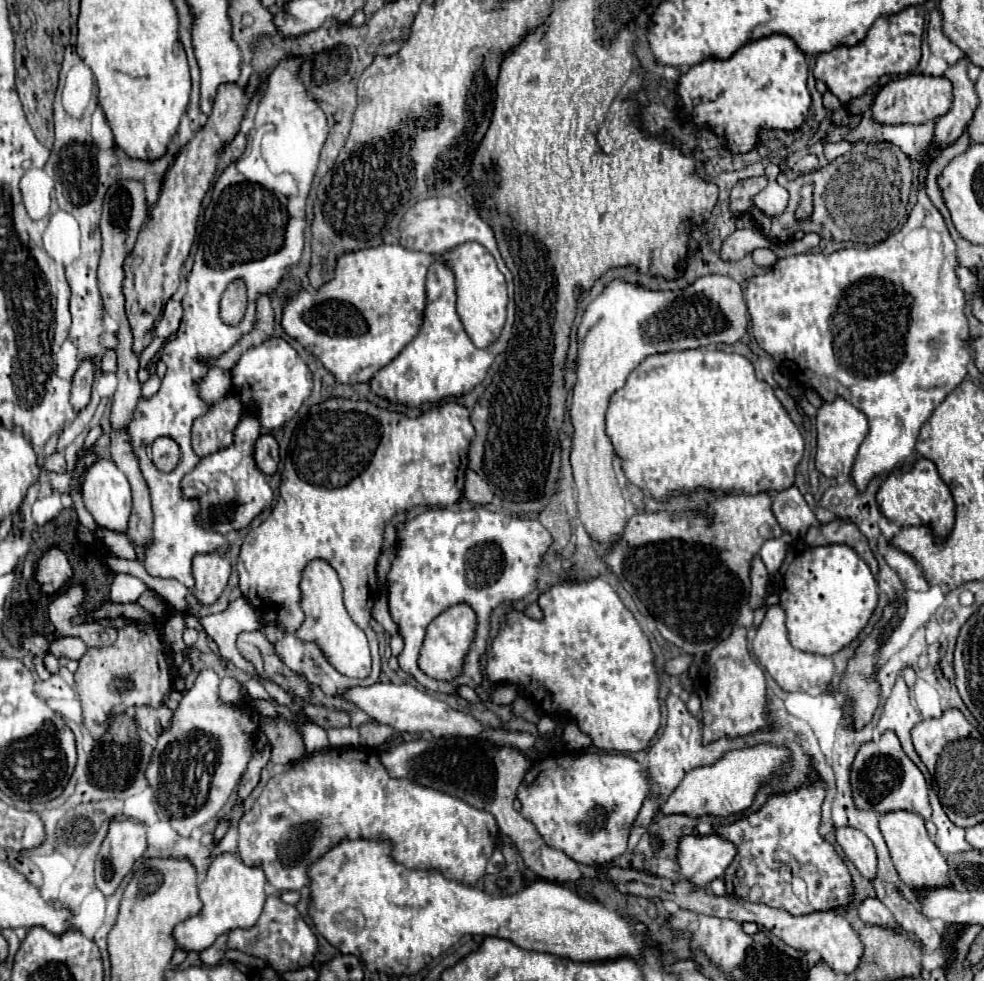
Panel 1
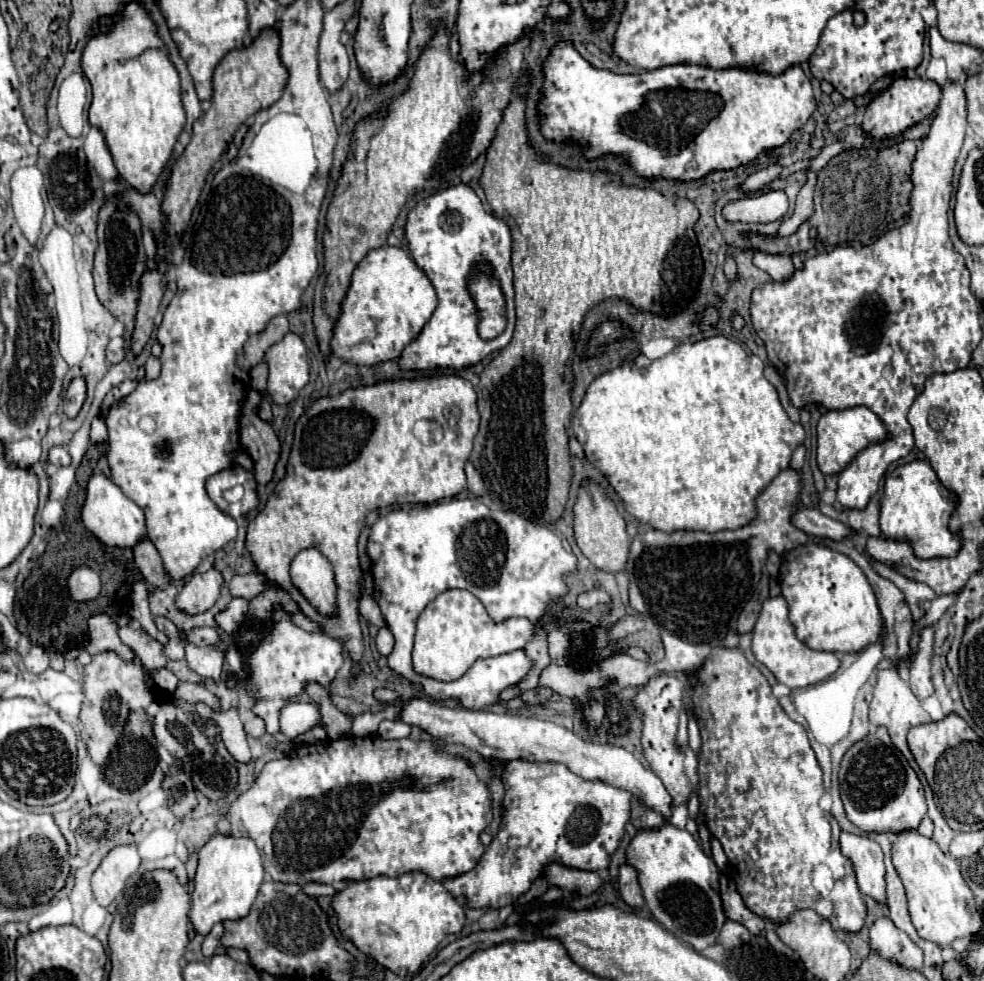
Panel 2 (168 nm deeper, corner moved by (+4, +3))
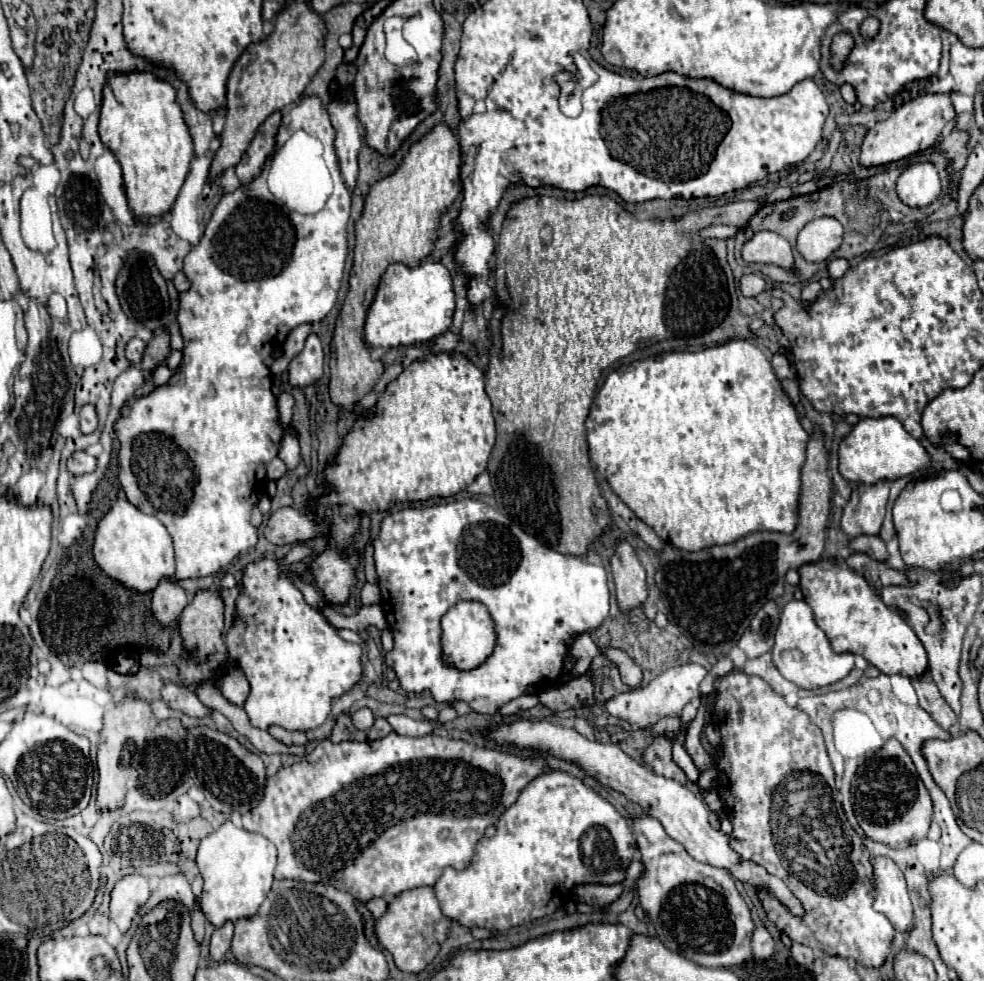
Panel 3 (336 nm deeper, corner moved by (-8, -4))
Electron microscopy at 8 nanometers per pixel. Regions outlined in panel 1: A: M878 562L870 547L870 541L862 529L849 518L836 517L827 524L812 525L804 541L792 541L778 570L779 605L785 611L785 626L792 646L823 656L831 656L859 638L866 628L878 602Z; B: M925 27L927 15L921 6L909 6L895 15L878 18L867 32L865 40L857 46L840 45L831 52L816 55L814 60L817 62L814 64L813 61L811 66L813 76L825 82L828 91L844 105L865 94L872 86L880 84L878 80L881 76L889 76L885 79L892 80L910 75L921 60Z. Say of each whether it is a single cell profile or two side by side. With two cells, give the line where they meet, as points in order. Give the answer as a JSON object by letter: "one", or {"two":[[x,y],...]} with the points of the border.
{"A":{"two":[[803,541],[814,546],[826,543],[846,543],[858,553],[875,577]]},"B":"one"}

